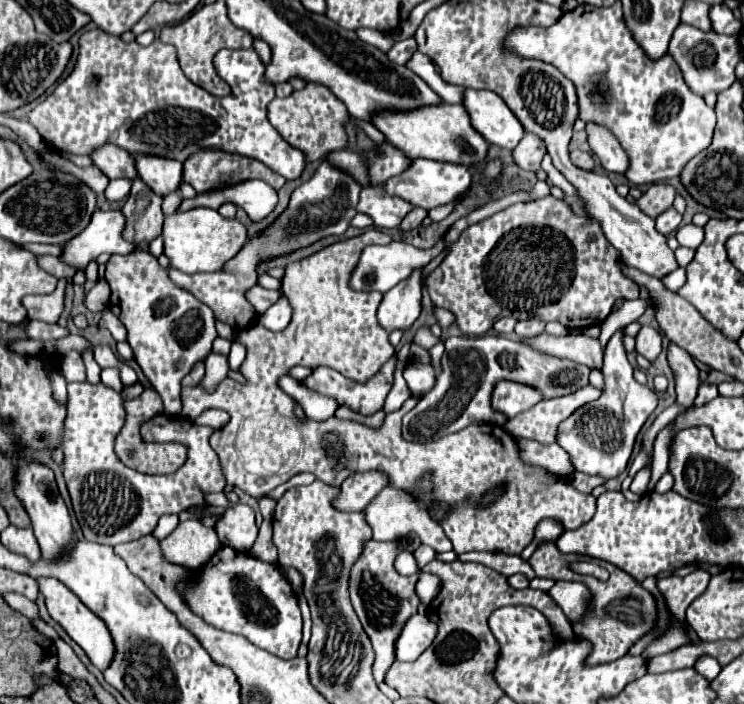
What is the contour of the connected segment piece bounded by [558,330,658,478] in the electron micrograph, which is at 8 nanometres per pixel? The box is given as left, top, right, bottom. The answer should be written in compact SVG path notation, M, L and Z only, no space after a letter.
M618 330L604 352L604 366L600 370L604 374L604 390L602 396L590 404L584 404L562 422L558 432L558 444L570 454L576 472L584 472L590 476L604 476L616 478L628 466L636 436L648 416L656 408L656 394L648 388L638 384L632 378L634 368L626 358L626 350L622 346L622 332Z

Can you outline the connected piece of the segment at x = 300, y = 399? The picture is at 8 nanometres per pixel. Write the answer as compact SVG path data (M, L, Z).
M284 376L280 380L282 384L282 390L286 394L290 394L304 410L304 414L312 420L326 420L330 418L336 408L338 408L338 402L332 400L330 396L324 396L324 394L318 394L314 390L310 390L302 380L296 380L292 376Z

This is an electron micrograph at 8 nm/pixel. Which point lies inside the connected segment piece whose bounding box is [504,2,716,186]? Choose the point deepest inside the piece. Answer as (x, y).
(647, 106)

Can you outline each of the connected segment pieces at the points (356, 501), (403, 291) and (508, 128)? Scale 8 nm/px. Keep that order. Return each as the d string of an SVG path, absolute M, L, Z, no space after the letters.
M380 472L354 474L350 480L344 480L338 496L332 500L332 506L338 512L362 512L366 504L386 486L388 480Z
M414 272L410 280L394 286L384 294L378 308L378 322L390 334L392 330L408 330L421 313L422 286L420 272Z
M466 88L462 104L470 116L472 126L484 136L488 144L514 150L518 140L522 140L526 134L504 100L500 100L498 94L490 90Z

